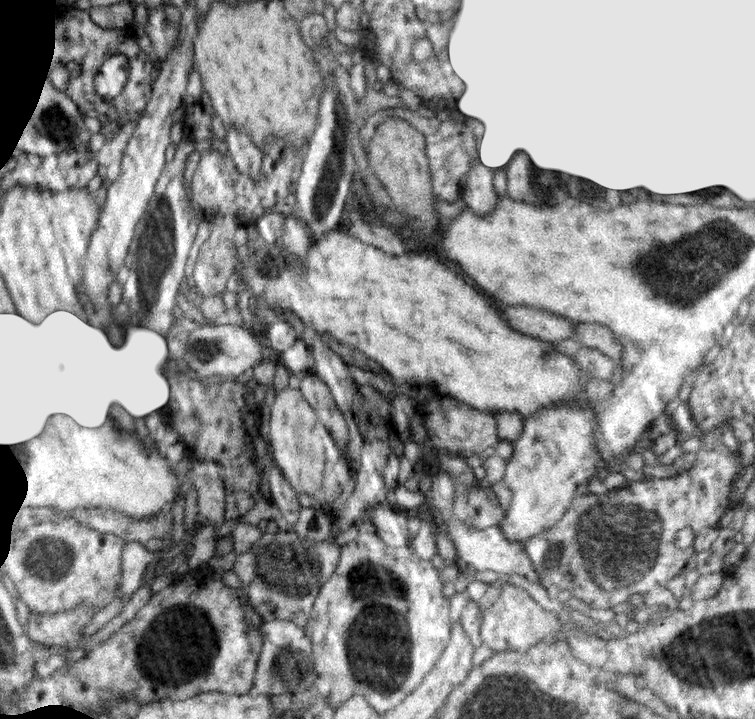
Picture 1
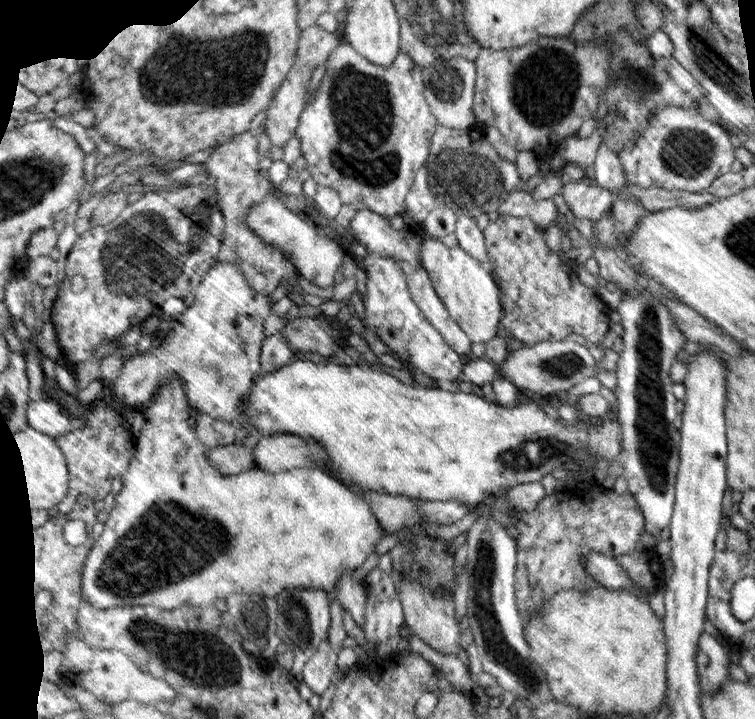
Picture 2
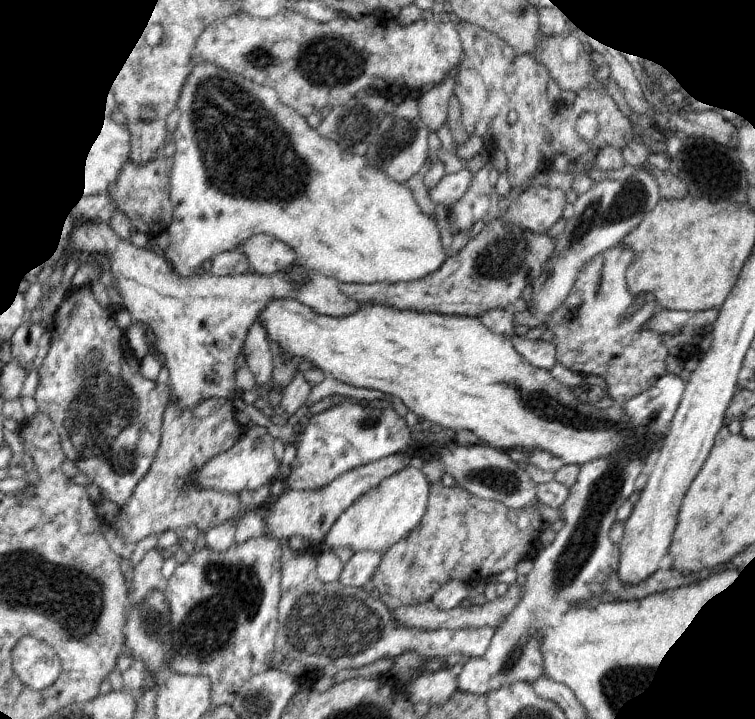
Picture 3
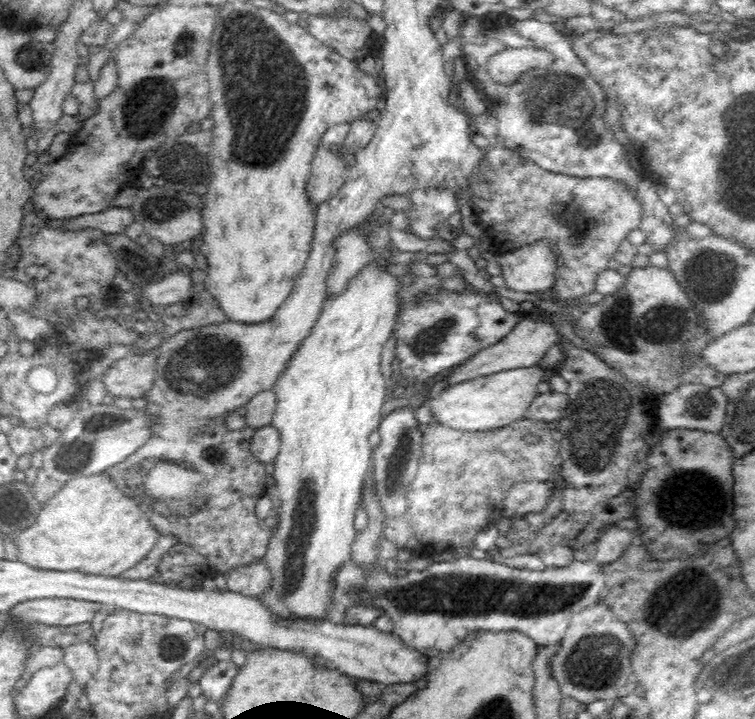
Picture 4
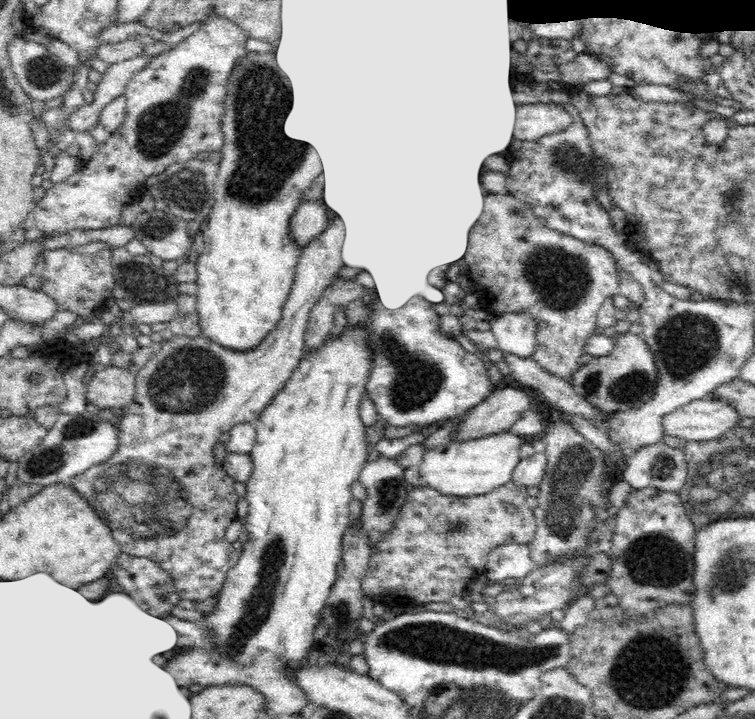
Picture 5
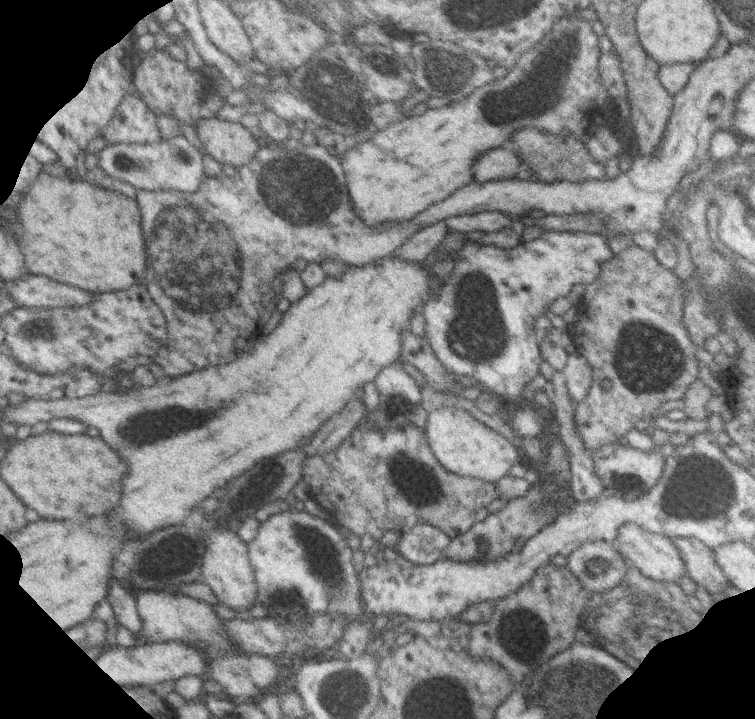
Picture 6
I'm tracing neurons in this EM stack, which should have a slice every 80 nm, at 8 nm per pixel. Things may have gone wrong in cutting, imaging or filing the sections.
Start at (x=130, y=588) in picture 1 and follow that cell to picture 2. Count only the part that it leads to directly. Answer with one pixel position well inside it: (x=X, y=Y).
(x=609, y=174)

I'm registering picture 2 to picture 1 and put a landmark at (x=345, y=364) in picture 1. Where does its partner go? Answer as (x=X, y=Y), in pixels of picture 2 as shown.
(x=435, y=375)

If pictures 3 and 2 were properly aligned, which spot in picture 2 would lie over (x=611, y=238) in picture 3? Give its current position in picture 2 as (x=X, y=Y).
(x=525, y=642)

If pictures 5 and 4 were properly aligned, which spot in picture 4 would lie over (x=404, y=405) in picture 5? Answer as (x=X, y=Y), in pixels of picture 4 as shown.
(x=419, y=351)

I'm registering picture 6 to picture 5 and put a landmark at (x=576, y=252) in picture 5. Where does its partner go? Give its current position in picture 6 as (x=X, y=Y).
(x=679, y=355)

